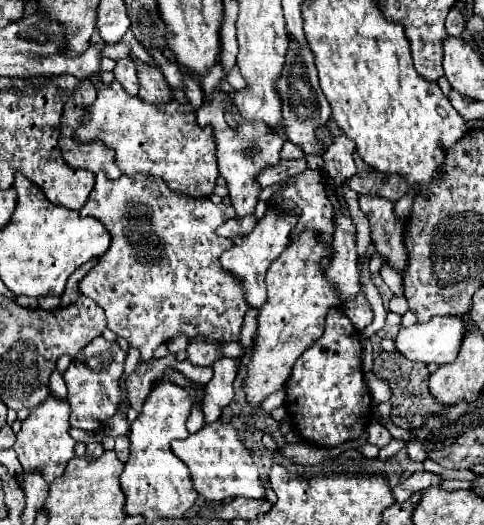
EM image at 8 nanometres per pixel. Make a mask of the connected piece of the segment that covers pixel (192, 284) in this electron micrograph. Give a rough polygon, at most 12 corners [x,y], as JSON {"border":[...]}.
{"border":[[144,174],[96,178],[112,236],[80,282],[140,362],[178,334],[236,342],[234,218]]}

